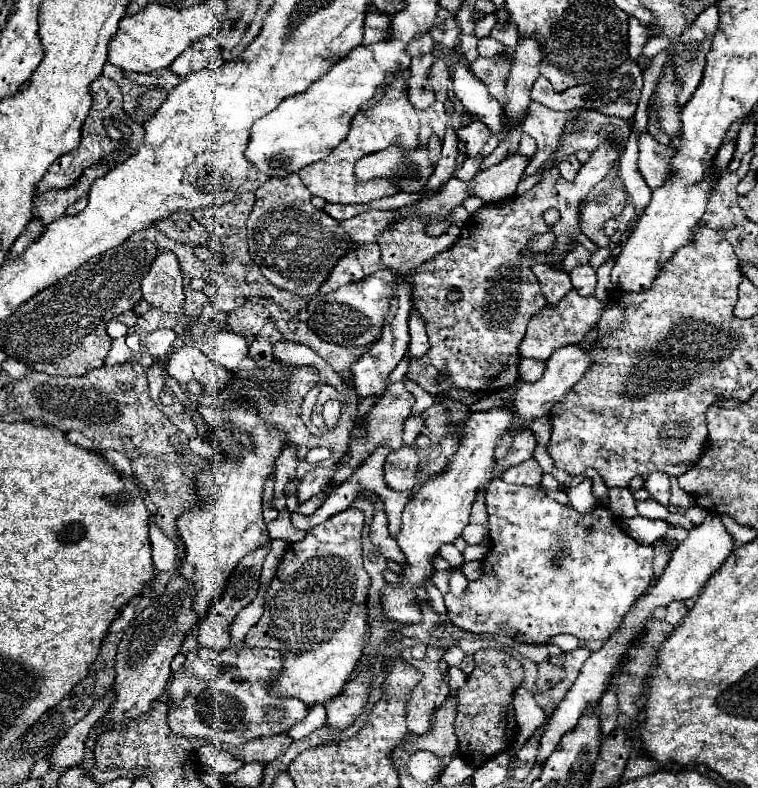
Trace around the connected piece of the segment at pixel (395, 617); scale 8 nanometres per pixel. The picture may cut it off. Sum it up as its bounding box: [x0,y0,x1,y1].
[379,406,515,624]

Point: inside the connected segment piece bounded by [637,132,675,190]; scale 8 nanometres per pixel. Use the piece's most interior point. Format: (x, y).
(652, 162)

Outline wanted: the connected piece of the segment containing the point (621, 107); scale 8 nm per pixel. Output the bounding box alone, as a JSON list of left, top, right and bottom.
[531,60,643,124]

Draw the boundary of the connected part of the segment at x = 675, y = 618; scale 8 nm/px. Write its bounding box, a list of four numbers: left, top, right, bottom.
[665,602,689,626]

